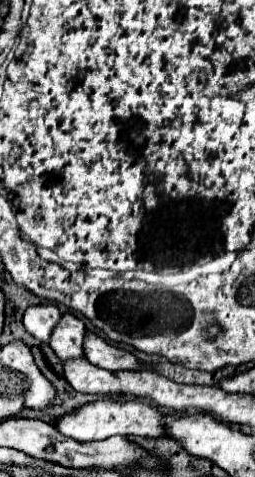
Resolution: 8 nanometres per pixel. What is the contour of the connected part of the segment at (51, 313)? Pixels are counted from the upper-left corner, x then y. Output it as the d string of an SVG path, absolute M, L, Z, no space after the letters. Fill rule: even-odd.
M36 305L36 307L26 309L22 321L24 321L26 331L32 337L36 337L42 343L48 343L60 317L62 317L62 313L58 311L56 305Z

